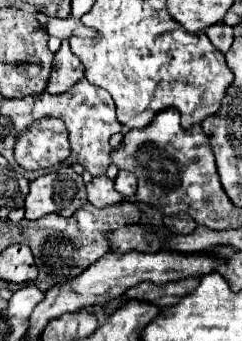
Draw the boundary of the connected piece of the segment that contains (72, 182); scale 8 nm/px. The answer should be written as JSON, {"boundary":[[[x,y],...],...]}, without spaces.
{"boundary":[[[61,167],[61,179],[57,173],[49,173],[31,181],[25,219],[39,219],[49,213],[71,217],[83,203],[87,203],[83,177],[73,167]]]}

